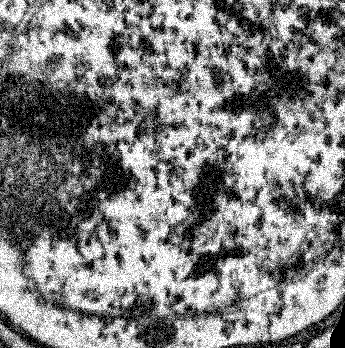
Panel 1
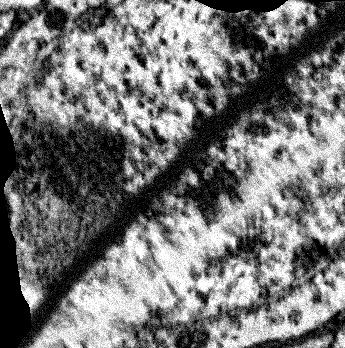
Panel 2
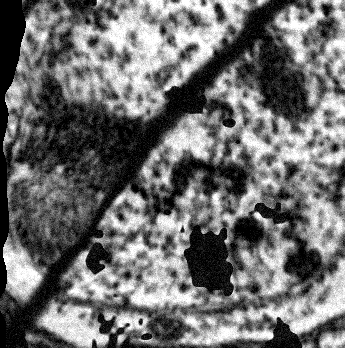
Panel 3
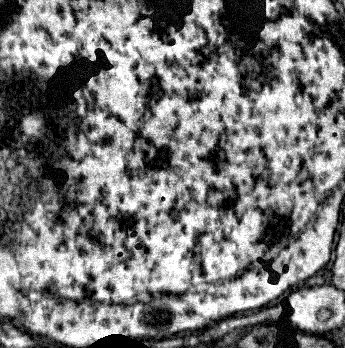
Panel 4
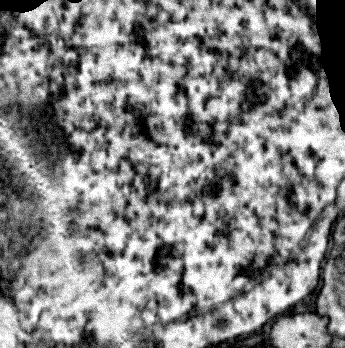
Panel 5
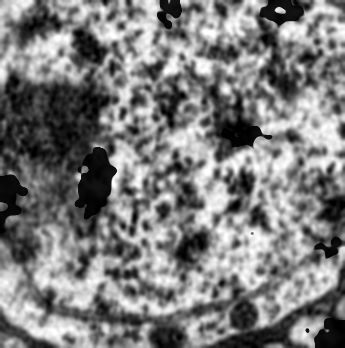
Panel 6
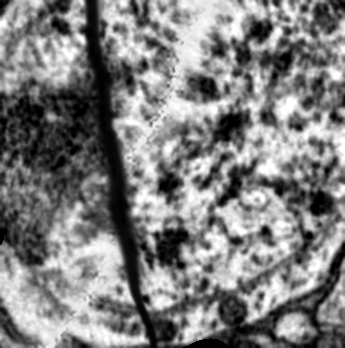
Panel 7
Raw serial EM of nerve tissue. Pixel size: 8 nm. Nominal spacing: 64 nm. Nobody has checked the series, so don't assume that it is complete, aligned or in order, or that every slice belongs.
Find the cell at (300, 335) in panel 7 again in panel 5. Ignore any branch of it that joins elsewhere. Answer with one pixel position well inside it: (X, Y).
(302, 337)

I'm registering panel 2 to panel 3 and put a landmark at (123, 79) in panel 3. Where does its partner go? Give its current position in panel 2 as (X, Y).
(99, 92)

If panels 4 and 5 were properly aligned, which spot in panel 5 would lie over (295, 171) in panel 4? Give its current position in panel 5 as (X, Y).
(285, 198)

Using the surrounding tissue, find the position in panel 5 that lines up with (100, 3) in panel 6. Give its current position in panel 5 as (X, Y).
(59, 19)

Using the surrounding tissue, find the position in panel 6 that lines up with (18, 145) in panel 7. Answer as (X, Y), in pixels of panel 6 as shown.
(7, 140)

